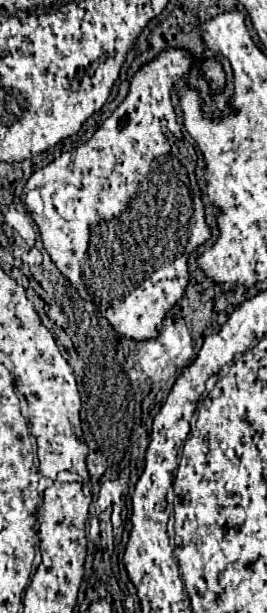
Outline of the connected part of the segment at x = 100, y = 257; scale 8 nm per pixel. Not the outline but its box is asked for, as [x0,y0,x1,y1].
[25,48,211,340]

